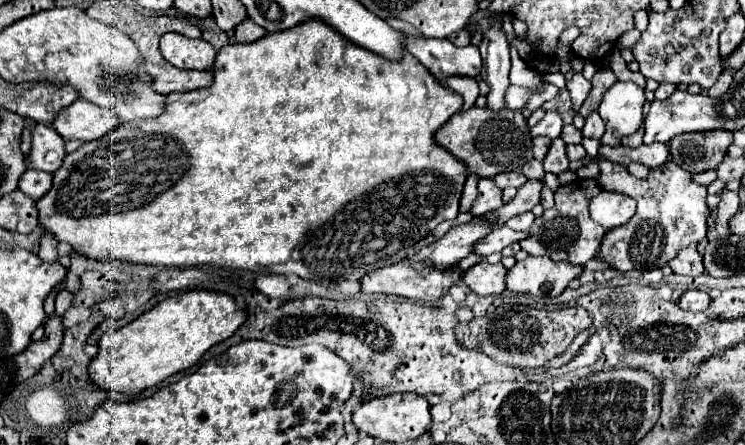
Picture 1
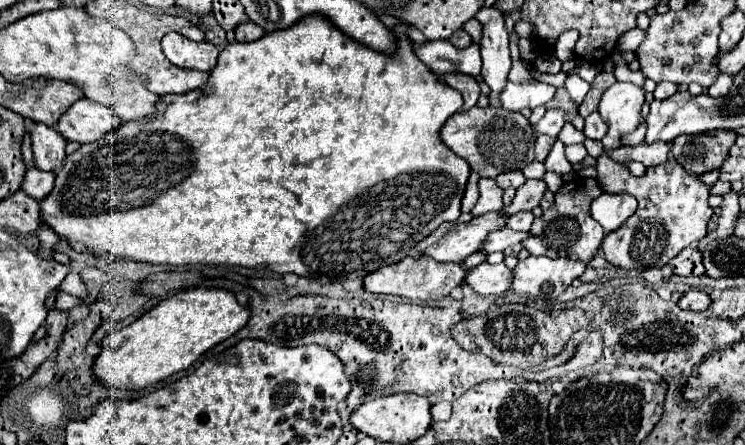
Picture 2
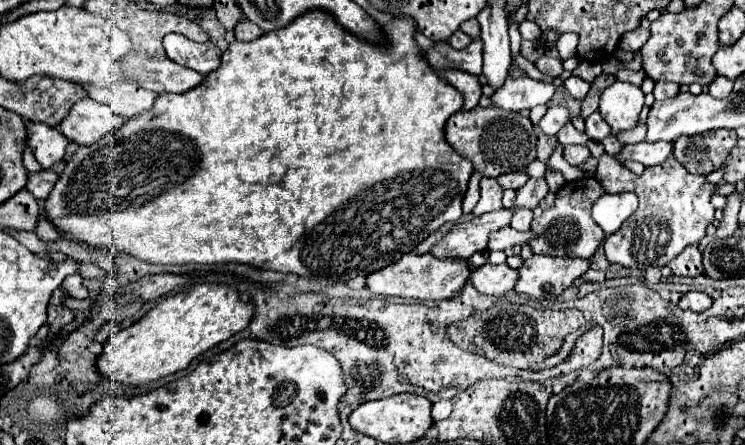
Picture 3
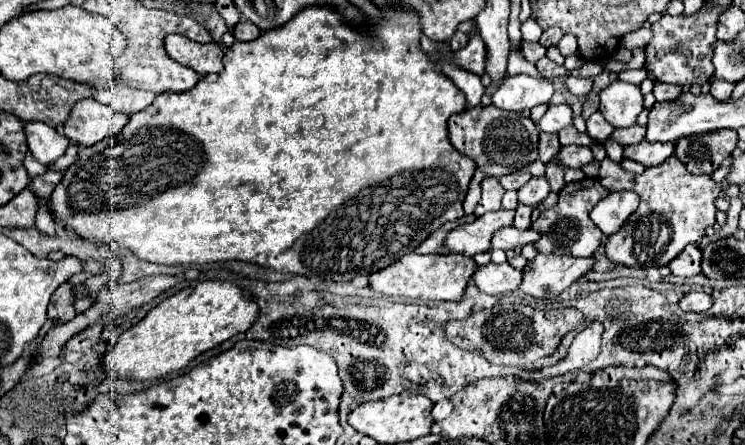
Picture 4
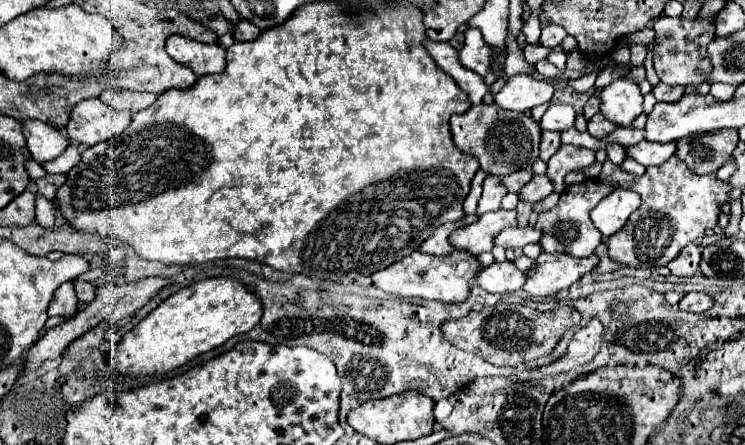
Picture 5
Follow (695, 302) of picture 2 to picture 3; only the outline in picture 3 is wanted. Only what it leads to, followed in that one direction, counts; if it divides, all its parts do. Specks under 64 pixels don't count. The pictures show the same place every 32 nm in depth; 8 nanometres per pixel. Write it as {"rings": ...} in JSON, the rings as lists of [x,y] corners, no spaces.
{"rings":[[[688,292],[688,294],[684,294],[684,296],[680,298],[678,306],[680,306],[682,310],[704,312],[704,310],[708,310],[708,308],[712,306],[712,298],[710,298],[708,294],[704,294],[704,292]]]}

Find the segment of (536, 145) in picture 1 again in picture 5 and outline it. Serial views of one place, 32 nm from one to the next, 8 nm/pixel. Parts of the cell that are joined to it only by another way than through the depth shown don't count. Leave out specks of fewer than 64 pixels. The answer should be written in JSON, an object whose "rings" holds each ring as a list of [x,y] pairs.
{"rings":[[[542,132],[540,140],[540,160],[548,162],[552,154],[560,148],[560,132]]]}

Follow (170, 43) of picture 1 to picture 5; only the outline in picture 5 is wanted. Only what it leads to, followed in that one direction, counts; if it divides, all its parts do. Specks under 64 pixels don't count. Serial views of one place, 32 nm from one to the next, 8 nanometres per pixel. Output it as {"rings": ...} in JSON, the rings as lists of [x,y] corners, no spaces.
{"rings":[[[180,34],[168,36],[166,52],[172,60],[192,68],[198,76],[218,74],[224,70],[224,48],[220,44],[202,44]]]}

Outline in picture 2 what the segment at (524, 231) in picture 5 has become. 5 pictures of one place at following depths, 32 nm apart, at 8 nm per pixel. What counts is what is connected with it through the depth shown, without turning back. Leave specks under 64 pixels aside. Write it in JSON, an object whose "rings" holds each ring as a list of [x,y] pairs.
{"rings":[[[508,226],[500,228],[500,230],[494,230],[490,232],[486,244],[482,244],[480,252],[482,254],[492,254],[492,252],[502,252],[504,248],[508,246],[514,246],[514,244],[520,244],[522,240],[526,240],[530,236],[530,232],[516,232],[516,230],[510,230]]]}

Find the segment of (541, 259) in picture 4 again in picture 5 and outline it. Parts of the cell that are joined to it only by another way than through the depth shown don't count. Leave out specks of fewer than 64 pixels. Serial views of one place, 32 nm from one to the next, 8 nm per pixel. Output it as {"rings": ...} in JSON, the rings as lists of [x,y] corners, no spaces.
{"rings":[[[546,254],[536,258],[536,264],[526,272],[522,290],[530,296],[554,296],[570,284],[578,282],[584,274],[592,272],[598,264],[598,256],[574,258],[566,254]]]}

